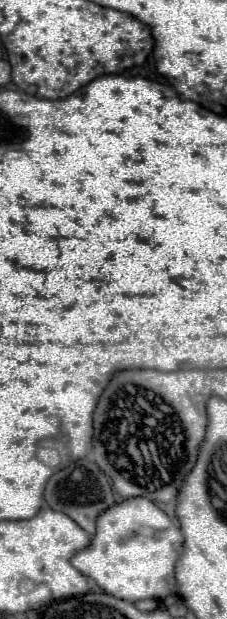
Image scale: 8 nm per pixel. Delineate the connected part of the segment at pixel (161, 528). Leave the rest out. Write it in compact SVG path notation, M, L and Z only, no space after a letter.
M143 496L125 498L123 502L113 504L113 508L107 508L105 512L101 512L101 516L97 516L95 526L97 526L97 530L95 530L91 544L87 548L83 548L81 552L75 552L69 562L83 576L93 578L103 592L117 596L121 600L137 602L143 598L163 600L177 590L173 570L175 570L175 562L183 550L183 536L181 536L181 530L177 528L177 524L157 504L153 504L151 500L145 500Z

